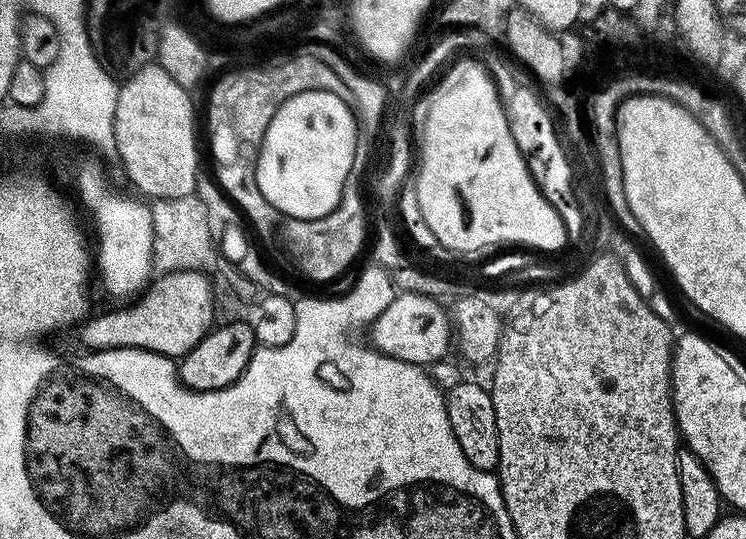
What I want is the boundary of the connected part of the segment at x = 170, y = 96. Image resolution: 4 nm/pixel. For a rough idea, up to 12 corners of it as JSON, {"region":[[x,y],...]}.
{"region":[[156,62],[119,85],[115,155],[141,197],[196,191],[189,89]]}

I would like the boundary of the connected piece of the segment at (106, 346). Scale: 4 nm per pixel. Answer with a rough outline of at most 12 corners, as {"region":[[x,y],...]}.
{"region":[[159,275],[77,327],[90,352],[175,360],[215,323],[211,279]]}

